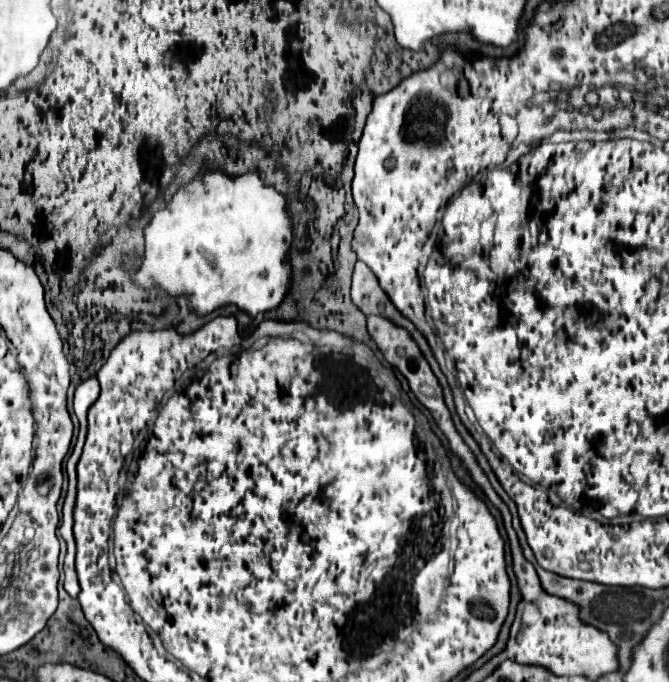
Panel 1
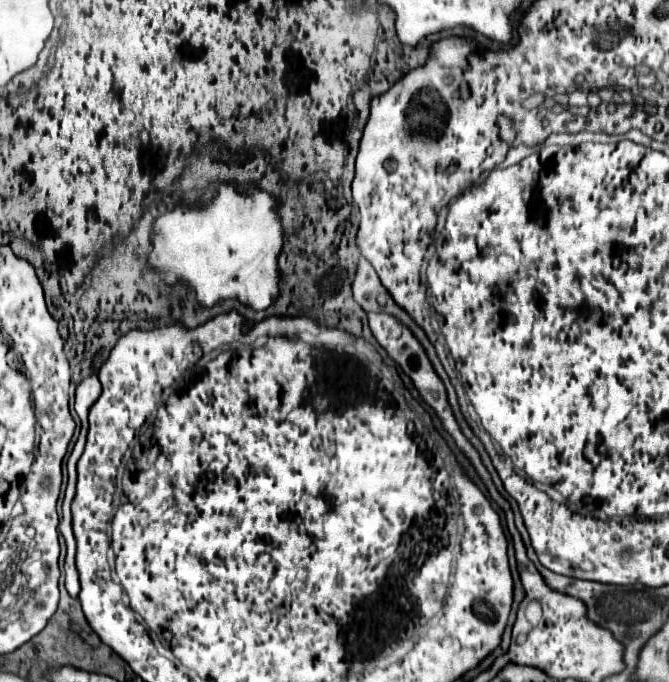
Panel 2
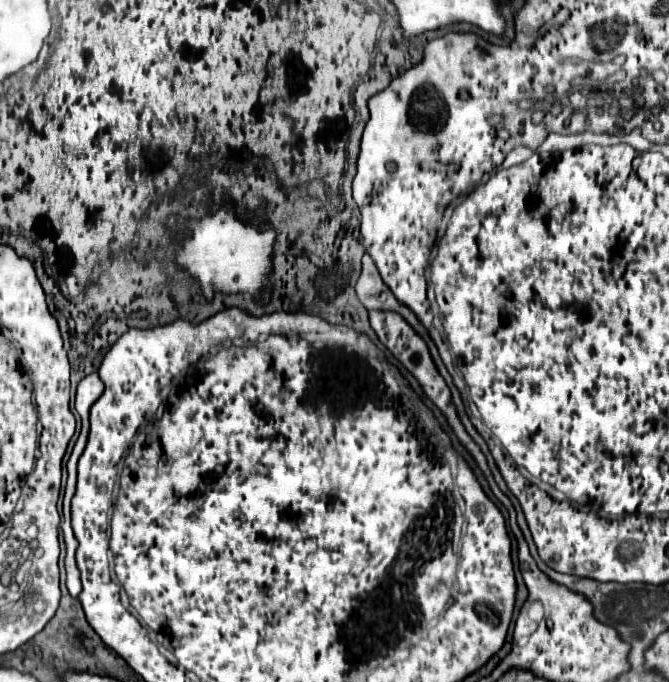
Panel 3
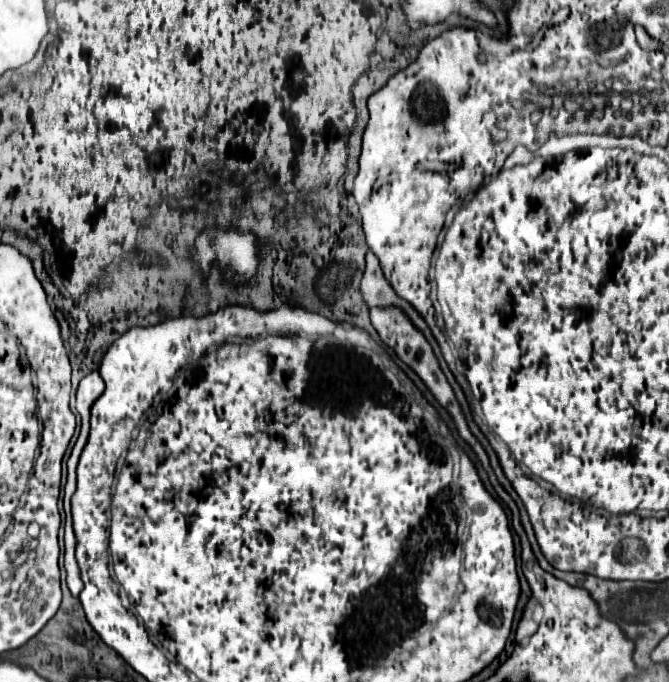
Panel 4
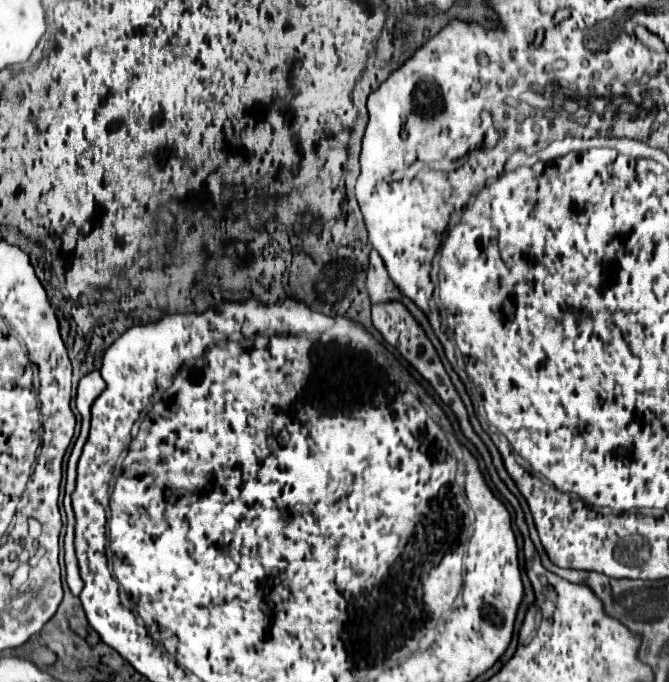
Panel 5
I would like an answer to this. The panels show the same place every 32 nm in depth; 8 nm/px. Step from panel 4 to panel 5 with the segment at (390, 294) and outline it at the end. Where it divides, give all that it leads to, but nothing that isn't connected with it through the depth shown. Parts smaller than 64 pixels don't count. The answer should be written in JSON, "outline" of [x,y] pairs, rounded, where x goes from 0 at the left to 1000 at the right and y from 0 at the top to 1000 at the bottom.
{"outline":[[[553,370],[553,396],[550,396],[550,411],[547,419],[553,422],[553,437],[556,443],[574,443],[574,440],[598,440],[595,422],[589,422],[589,413],[583,413],[577,390],[571,387],[565,370]]]}

